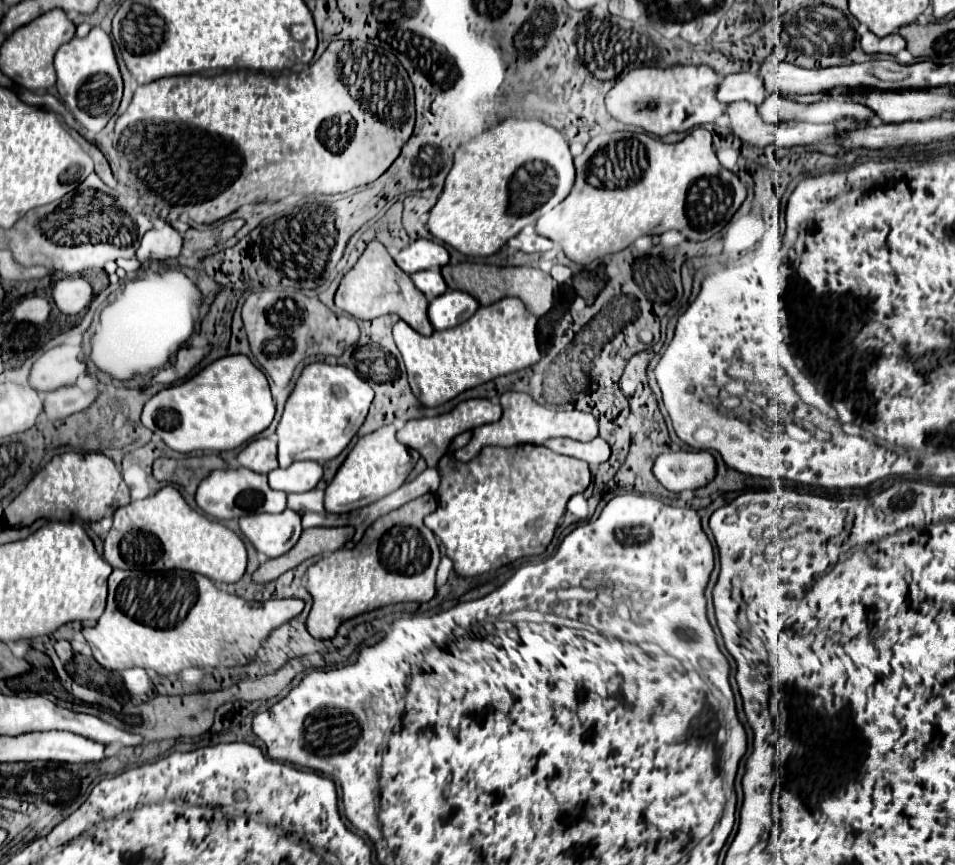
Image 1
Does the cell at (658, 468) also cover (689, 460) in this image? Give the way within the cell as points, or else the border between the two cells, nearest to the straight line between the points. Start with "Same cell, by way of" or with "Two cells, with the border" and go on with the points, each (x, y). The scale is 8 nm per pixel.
Same cell, by way of (659, 467)

